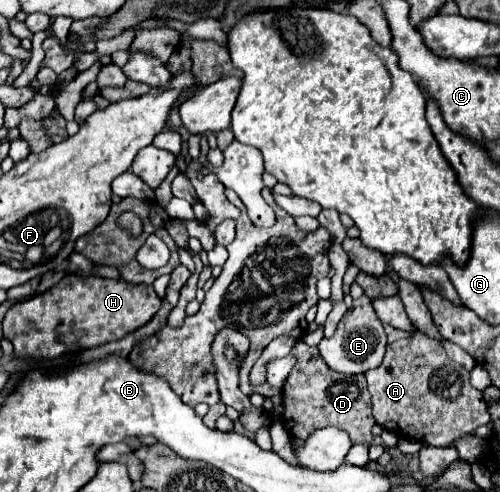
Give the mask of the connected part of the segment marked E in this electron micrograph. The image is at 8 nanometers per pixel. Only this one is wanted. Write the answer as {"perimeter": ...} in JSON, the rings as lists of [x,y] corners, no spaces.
{"perimeter":[[[363,294],[345,312],[345,316],[341,318],[341,322],[339,322],[339,326],[335,330],[335,336],[321,340],[319,350],[321,350],[321,356],[327,362],[327,366],[333,368],[335,372],[365,374],[367,370],[373,370],[373,368],[377,368],[383,362],[385,346],[387,346],[387,336],[385,336],[383,324],[377,318],[371,300]]]}

